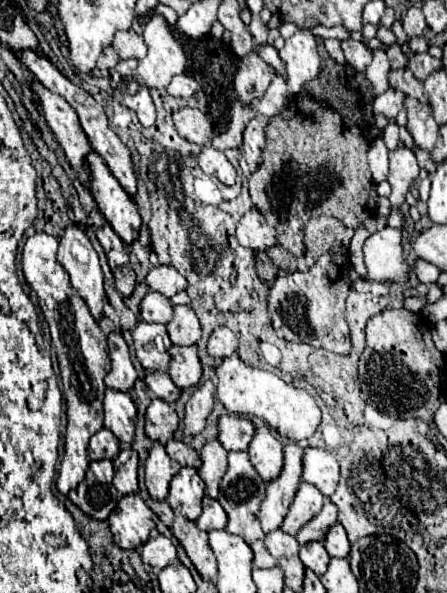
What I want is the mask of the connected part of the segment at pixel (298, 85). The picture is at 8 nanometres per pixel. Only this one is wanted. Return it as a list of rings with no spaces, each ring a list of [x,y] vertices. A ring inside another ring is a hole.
[[[299,30],[289,40],[285,40],[285,46],[279,50],[279,58],[285,64],[289,94],[299,94],[303,84],[317,78],[321,70],[317,42],[309,30]]]

